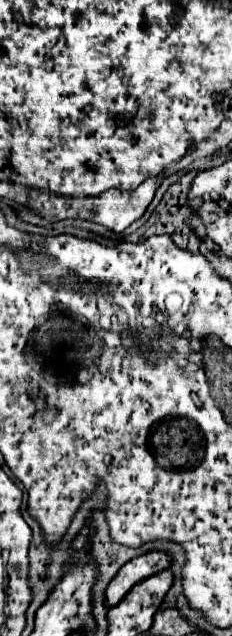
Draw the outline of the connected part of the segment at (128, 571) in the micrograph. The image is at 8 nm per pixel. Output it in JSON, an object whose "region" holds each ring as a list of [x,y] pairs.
{"region":[[[150,551],[146,555],[140,555],[132,561],[128,561],[116,575],[114,579],[108,583],[106,591],[104,591],[104,603],[106,607],[112,607],[112,605],[118,605],[124,595],[140,581],[164,571],[170,567],[170,559],[166,553],[162,551]]]}

